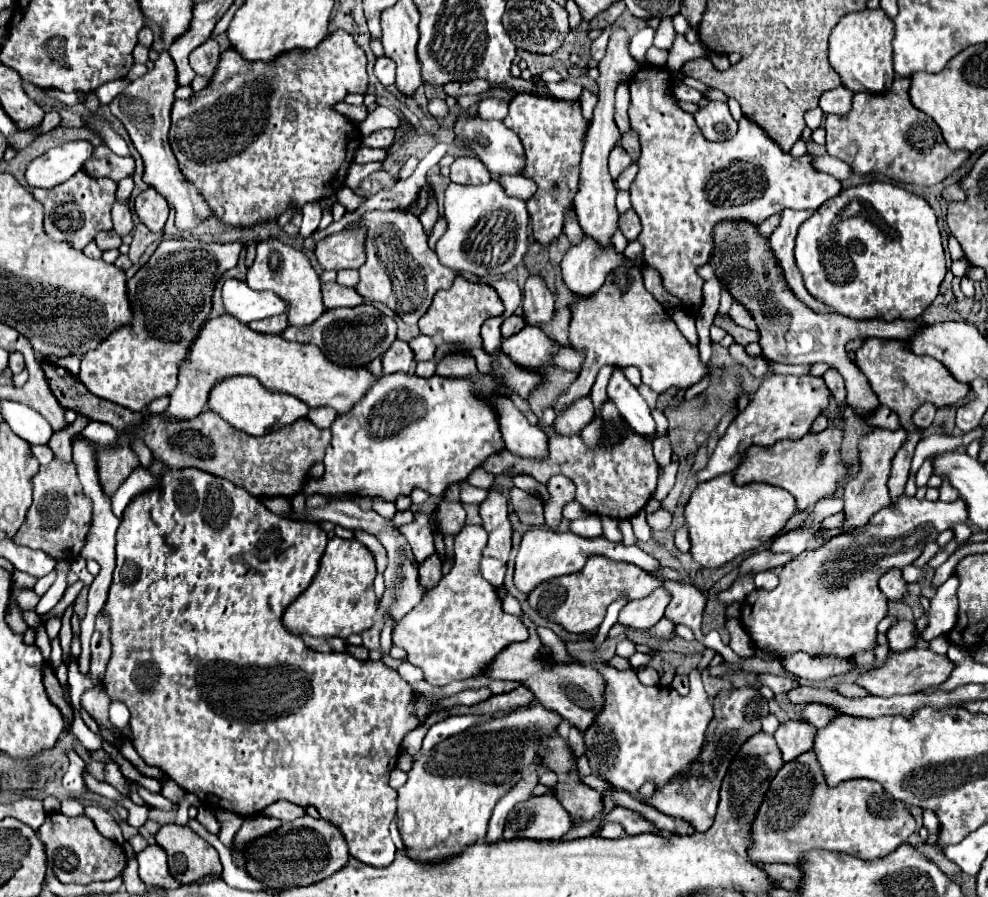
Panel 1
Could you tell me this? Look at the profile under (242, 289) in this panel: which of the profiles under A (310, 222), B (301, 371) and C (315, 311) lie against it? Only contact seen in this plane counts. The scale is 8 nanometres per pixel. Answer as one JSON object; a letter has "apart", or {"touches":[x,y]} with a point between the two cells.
{"A":"apart","B":{"touches":[237,318]},"C":{"touches":[269,290]}}

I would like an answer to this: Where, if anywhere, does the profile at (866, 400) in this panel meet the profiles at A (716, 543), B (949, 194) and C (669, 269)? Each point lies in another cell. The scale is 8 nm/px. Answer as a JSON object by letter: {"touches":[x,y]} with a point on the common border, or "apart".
{"A":"apart","B":"apart","C":{"touches":[726,219]}}

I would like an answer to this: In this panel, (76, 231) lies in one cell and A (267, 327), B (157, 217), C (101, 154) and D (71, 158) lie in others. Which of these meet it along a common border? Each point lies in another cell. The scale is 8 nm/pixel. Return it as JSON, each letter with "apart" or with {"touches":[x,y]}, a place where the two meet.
{"A":"apart","B":"apart","C":{"touches":[98,177]},"D":{"touches":[58,183]}}

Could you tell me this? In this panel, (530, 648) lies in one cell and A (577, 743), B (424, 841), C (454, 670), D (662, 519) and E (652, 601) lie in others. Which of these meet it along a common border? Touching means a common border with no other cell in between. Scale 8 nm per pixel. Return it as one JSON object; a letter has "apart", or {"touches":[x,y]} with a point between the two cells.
{"A":{"touches":[577,728]},"B":{"touches":[551,709]},"C":{"touches":[510,644]},"D":"apart","E":"apart"}

